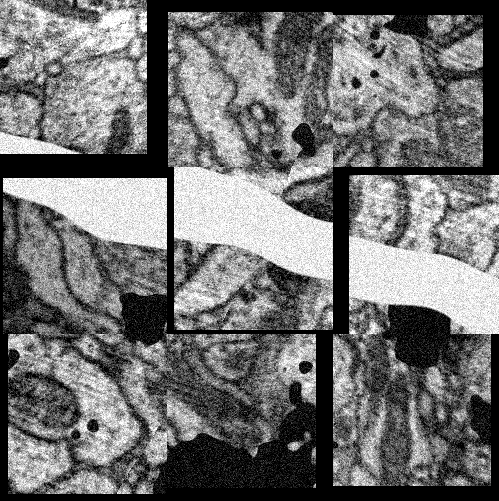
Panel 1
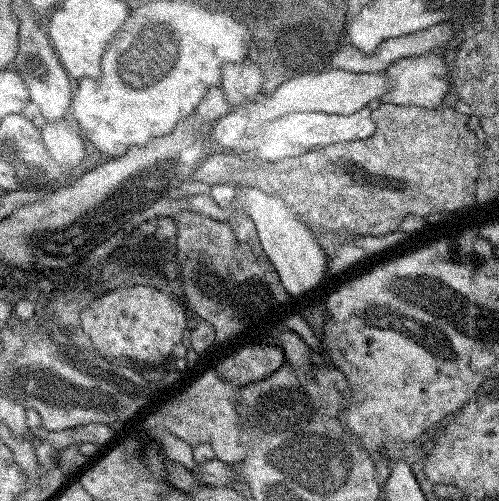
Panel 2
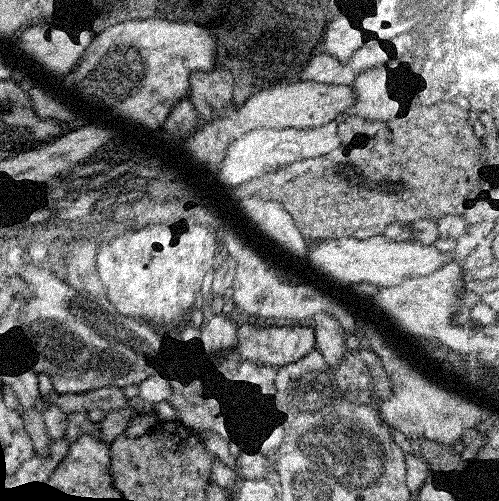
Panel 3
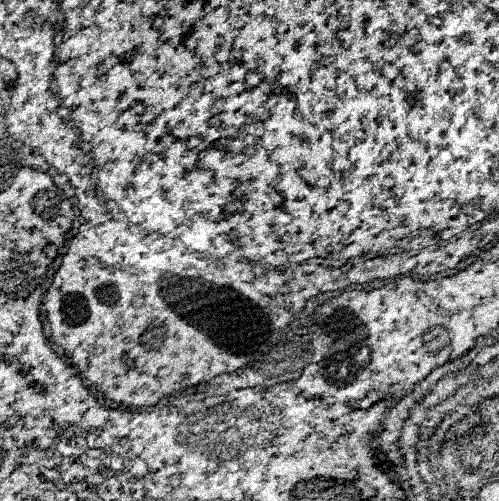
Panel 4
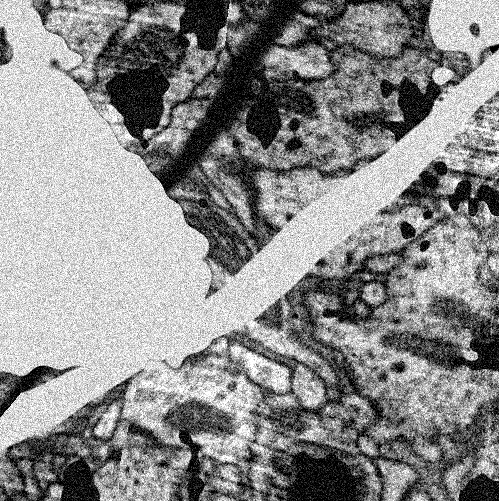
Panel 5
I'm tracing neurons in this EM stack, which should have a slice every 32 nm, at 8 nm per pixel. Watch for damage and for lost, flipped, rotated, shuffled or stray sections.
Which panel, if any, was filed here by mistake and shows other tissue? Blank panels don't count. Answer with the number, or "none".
4

